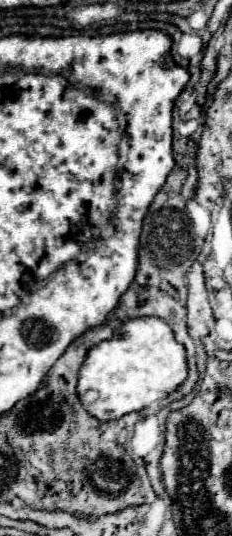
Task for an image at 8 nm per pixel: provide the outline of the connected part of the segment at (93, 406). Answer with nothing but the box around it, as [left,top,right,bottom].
[77,316,187,422]

